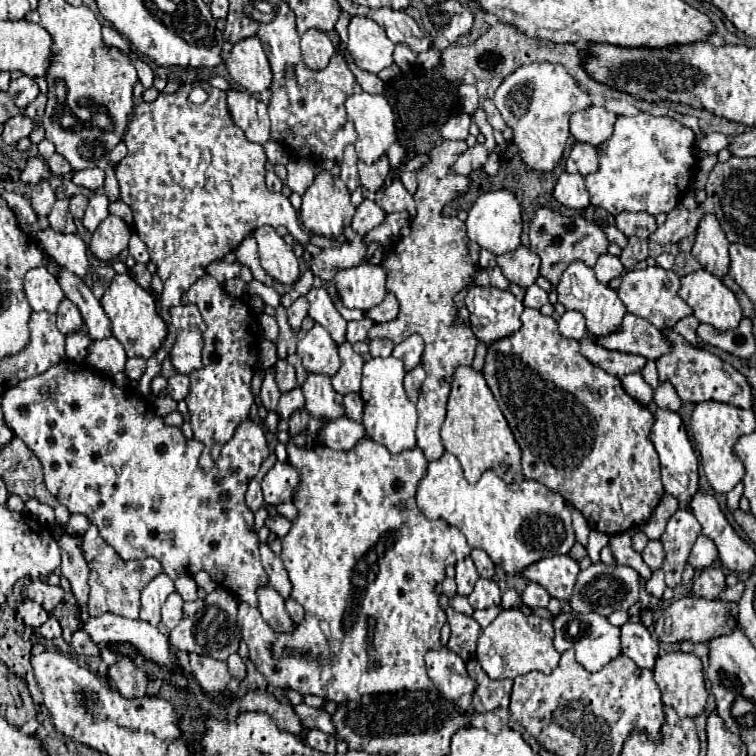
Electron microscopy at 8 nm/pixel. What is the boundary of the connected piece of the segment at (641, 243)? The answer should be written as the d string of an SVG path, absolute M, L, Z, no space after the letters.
M632 236L628 240L628 246L622 250L622 256L620 256L624 268L628 270L630 266L634 266L636 262L640 262L644 258L648 258L648 240L640 240L640 238Z

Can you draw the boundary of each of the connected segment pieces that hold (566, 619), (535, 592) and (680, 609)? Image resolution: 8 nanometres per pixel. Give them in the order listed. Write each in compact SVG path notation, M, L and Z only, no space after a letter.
M570 612L570 614L560 614L554 620L554 648L558 652L564 650L574 650L576 652L576 660L588 670L588 672L598 672L602 670L610 660L614 660L614 656L620 656L622 648L620 648L620 628L612 626L604 616L596 614L596 612L588 612L588 614L580 614L580 612Z
M528 582L528 586L522 590L520 596L522 596L522 604L526 604L528 608L546 608L550 600L548 592L536 582Z
M680 598L672 602L670 608L664 610L664 614L656 620L654 632L660 642L670 644L670 642L710 642L714 636L724 636L726 632L732 632L736 624L736 616L732 612L732 602L724 602L722 598L718 600L706 600L706 598Z

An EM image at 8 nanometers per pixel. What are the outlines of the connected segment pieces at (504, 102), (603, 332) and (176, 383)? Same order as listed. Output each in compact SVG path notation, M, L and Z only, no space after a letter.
M528 64L516 68L496 90L494 104L500 110L504 122L514 132L514 144L520 148L522 160L542 172L554 170L562 158L564 144L570 136L568 120L574 112L586 110L592 102L586 92L580 90L576 80L562 68L562 64Z
M572 262L562 274L560 284L556 286L558 302L564 304L566 310L576 310L586 318L586 328L594 336L608 336L610 332L618 332L618 324L622 324L622 316L626 314L626 306L618 300L618 292L606 284L600 284L594 276L594 270L582 262Z
M176 374L168 378L168 394L174 400L184 400L190 392L190 378L186 374Z

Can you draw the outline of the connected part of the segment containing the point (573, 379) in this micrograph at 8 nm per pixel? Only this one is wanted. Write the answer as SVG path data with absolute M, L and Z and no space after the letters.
M526 308L520 316L522 320L522 328L518 332L514 332L512 336L506 336L498 342L494 342L492 346L488 346L488 354L486 354L486 366L482 370L502 414L506 416L512 432L514 432L514 438L516 442L520 444L520 450L522 450L522 472L524 472L524 478L528 480L536 480L540 484L544 484L546 488L550 488L552 492L564 496L568 502L572 502L582 514L584 518L588 520L588 526L592 530L598 530L598 532L604 532L604 534L622 534L634 526L642 526L648 522L648 518L652 516L652 512L656 510L658 502L662 500L664 496L664 488L662 488L662 480L660 480L660 464L658 464L658 454L654 452L654 444L650 444L650 428L654 424L654 416L652 412L638 404L632 396L628 396L620 384L620 378L616 376L610 376L606 370L590 364L582 354L580 354L580 344L578 340L572 340L572 338L562 338L560 332L558 332L558 322L552 318L552 316L544 316L540 314L538 310L534 308Z

